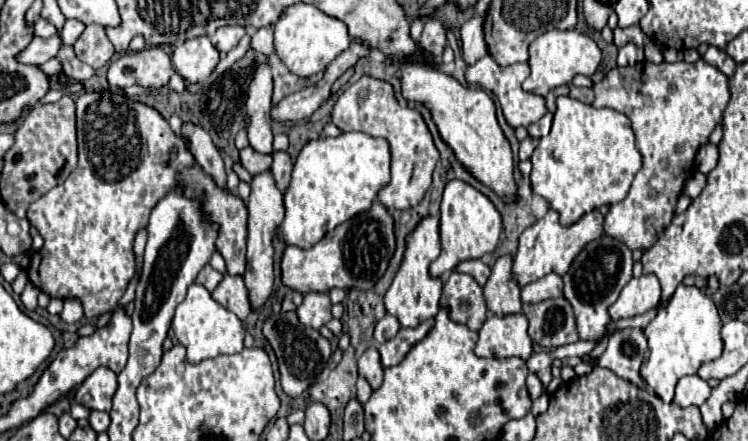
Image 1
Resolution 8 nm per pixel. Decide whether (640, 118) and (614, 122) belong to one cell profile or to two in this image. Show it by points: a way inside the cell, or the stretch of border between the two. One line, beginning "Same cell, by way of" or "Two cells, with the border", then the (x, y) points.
Two cells, with the border (592, 105), (596, 108), (614, 109), (629, 118), (633, 133), (635, 134), (635, 145), (642, 157), (642, 167), (636, 174)

